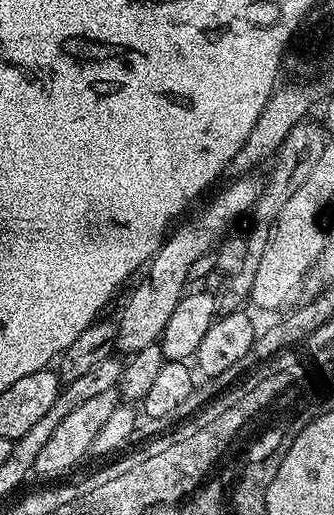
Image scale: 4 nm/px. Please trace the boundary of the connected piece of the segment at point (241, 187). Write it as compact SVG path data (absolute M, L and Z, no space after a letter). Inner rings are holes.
M236 175L231 179L233 181L222 186L188 222L169 232L157 249L155 257L148 262L148 274L145 275L144 282L129 295L128 302L116 321L115 348L121 354L131 355L142 351L142 347L150 347L159 342L170 314L173 313L174 307L178 307L181 297L185 296L190 265L207 253L213 252L217 248L215 245L227 235L228 228L243 213L244 216L251 214L262 191L261 178L256 178L256 175Z

